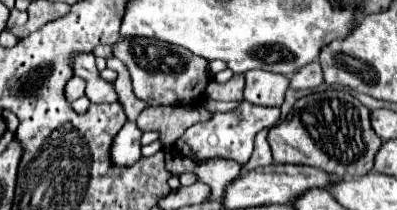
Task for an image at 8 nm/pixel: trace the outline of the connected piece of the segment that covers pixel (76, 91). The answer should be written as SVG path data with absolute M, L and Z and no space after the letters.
M74 75L66 85L66 98L73 102L85 94L86 82L81 77Z

